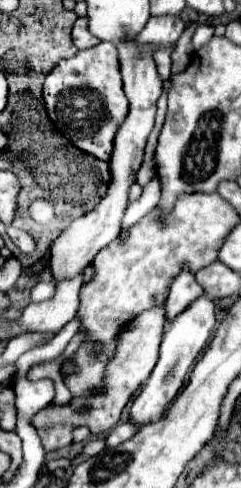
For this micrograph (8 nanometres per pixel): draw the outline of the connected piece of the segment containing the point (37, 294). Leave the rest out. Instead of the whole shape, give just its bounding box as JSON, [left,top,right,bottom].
[32,282,54,302]

